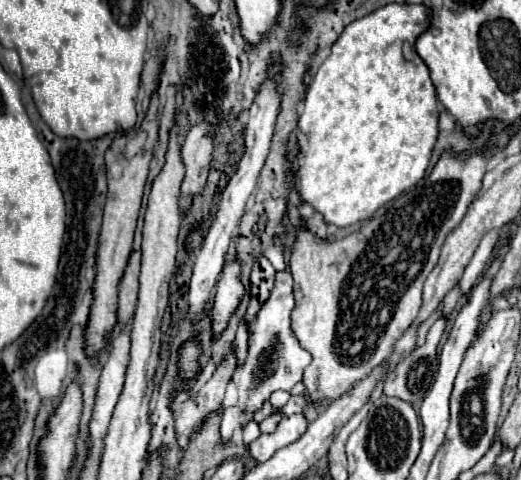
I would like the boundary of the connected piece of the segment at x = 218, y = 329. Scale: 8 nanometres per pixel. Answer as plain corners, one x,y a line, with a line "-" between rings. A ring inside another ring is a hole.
232,257
230,261
224,263
224,269
216,283
214,305
210,311
214,339
218,339
222,335
222,331
228,327
232,313
238,309
238,305
244,297
244,285
242,285
240,277
242,277
242,263
238,257

